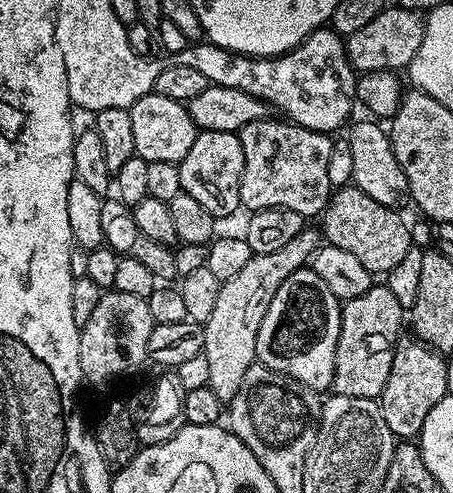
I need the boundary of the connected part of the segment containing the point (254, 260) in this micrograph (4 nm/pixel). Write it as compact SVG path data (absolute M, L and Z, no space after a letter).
M306 229L283 245L283 249L275 249L275 253L263 253L251 257L247 265L243 265L240 273L235 273L235 277L224 280L219 289L219 297L215 301L215 310L211 312L211 317L207 317L204 323L205 328L205 350L204 355L207 357L207 373L209 374L209 387L222 401L228 401L239 393L239 385L243 385L243 373L251 369L251 365L257 358L257 334L259 325L263 325L263 317L267 317L267 309L271 305L271 297L291 277L291 273L302 270L310 262L311 256L319 246L319 235L316 230Z

